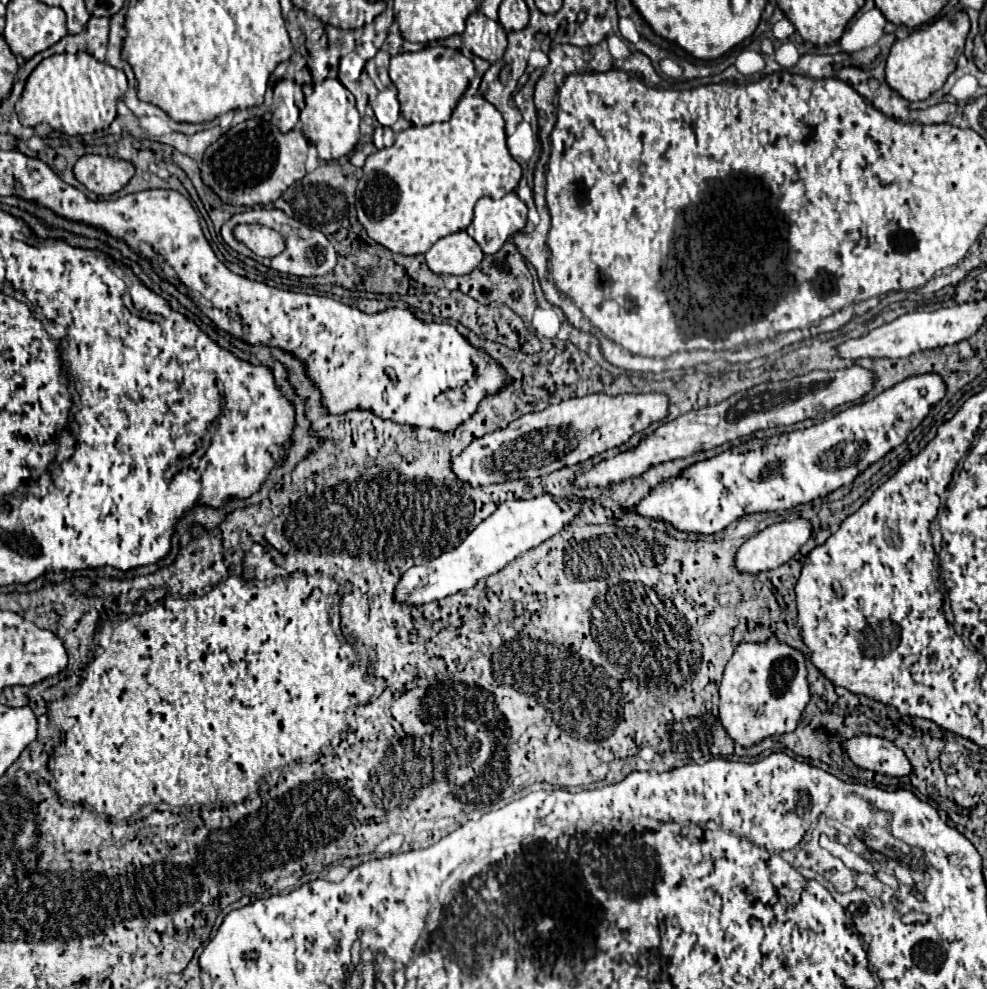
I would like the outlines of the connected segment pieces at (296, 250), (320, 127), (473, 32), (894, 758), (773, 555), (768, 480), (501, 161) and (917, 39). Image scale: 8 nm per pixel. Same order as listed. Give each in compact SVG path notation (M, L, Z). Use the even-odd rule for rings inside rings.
M258 208L258 210L246 210L246 212L240 212L240 214L234 214L228 222L224 222L222 226L222 238L224 242L236 250L238 254L244 254L244 256L250 256L254 258L256 262L268 266L268 268L274 268L278 272L288 272L289 275L297 277L311 277L311 276L322 276L322 274L328 274L334 270L336 266L336 250L332 248L330 240L320 232L320 230L314 230L314 228L306 228L306 224L286 216L282 210L266 210L266 208ZM238 224L264 224L264 226L270 226L274 228L276 232L280 232L284 236L284 242L286 242L286 248L274 256L274 258L260 258L256 254L252 254L244 244L240 244L236 238L234 238L234 228Z
M332 78L314 84L312 94L306 96L306 106L300 112L302 132L316 146L320 160L334 160L352 152L361 137L361 120L362 115L356 108L352 92L348 92L340 80L332 80Z
M474 12L466 20L466 30L462 34L464 44L472 50L472 54L492 62L498 62L506 50L506 30L486 18L482 12Z
M878 736L850 738L848 742L844 742L844 750L848 752L850 760L864 770L896 778L912 774L912 766L906 754L886 738Z
M804 518L792 520L792 522L778 522L772 524L768 528L764 528L762 532L758 532L756 536L748 538L736 552L734 556L734 566L738 572L748 572L748 574L758 574L764 570L774 570L778 566L782 566L784 562L788 562L798 550L800 546L810 538L810 522Z
M922 374L906 378L904 382L884 390L876 398L854 404L832 418L814 424L804 430L794 430L790 434L772 436L768 440L752 438L748 442L742 442L740 446L732 446L724 450L722 454L696 462L682 470L680 476L672 480L660 482L656 488L650 490L648 496L644 496L638 504L634 504L630 510L652 518L662 520L674 526L680 532L694 532L694 534L716 534L722 532L728 524L732 524L736 518L744 514L758 514L758 512L774 512L774 510L788 510L804 502L812 502L816 498L822 498L836 488L850 484L860 472L864 472L870 464L880 460L884 454L888 454L892 448L900 446L906 436L926 418L930 412L930 406L942 400L946 394L946 384L938 374Z
M464 94L450 120L434 122L430 126L410 126L396 136L396 142L390 148L382 148L366 158L362 178L356 188L358 220L366 234L390 252L406 256L426 254L442 236L466 230L470 226L474 206L482 196L498 200L508 192L514 192L520 176L522 168L510 156L506 146L502 114L482 96Z
M966 12L938 18L926 28L914 30L904 40L896 40L886 60L886 82L906 100L926 100L940 90L946 78L954 72L958 56L964 52L964 42L970 32L970 20Z

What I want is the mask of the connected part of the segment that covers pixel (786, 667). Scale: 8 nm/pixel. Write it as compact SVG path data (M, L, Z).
M776 638L764 644L740 644L720 682L720 722L738 746L748 748L764 738L794 732L808 700L806 666L798 650Z

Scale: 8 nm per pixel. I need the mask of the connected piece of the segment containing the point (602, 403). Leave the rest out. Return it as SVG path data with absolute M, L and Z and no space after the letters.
M592 394L584 398L564 400L560 404L548 406L542 412L524 414L522 418L510 422L506 428L476 438L468 448L464 448L456 458L452 458L452 472L458 480L468 482L474 488L486 486L486 484L498 484L506 480L516 480L516 478L544 476L558 468L584 462L614 446L622 446L624 442L630 440L632 434L646 430L652 422L666 418L666 414L668 414L668 398L664 394L620 394L614 398L606 394Z

